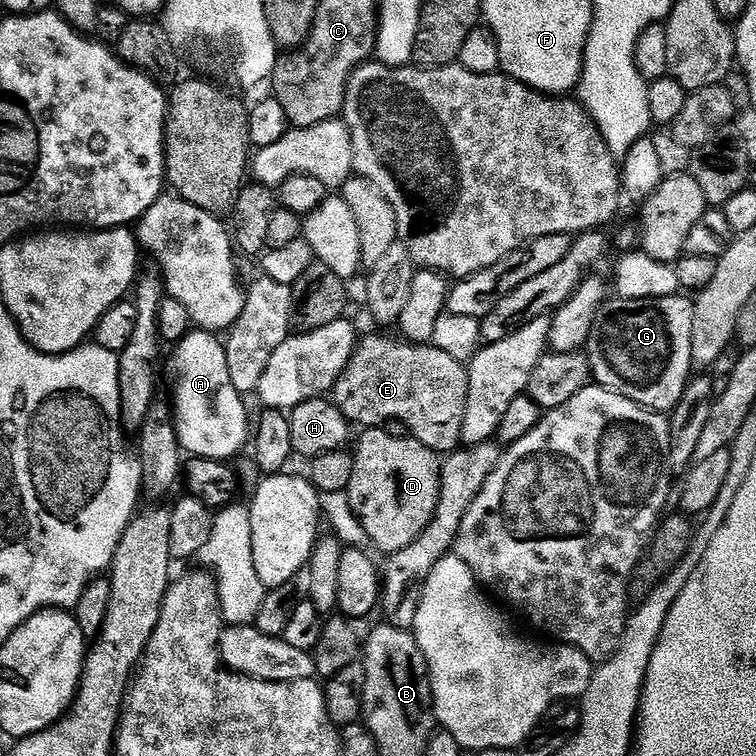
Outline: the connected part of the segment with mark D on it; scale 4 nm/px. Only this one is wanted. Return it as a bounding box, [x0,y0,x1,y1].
[347,427,442,549]

